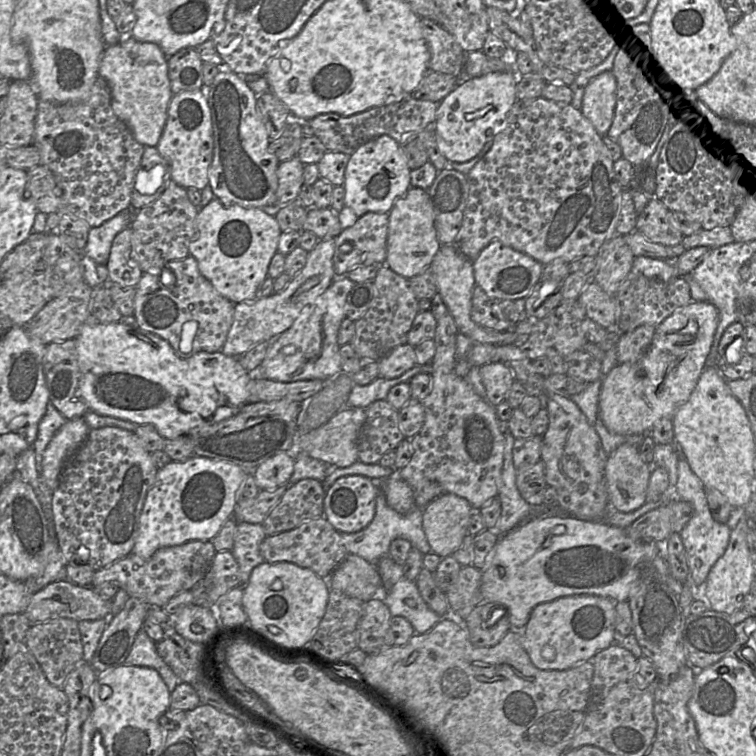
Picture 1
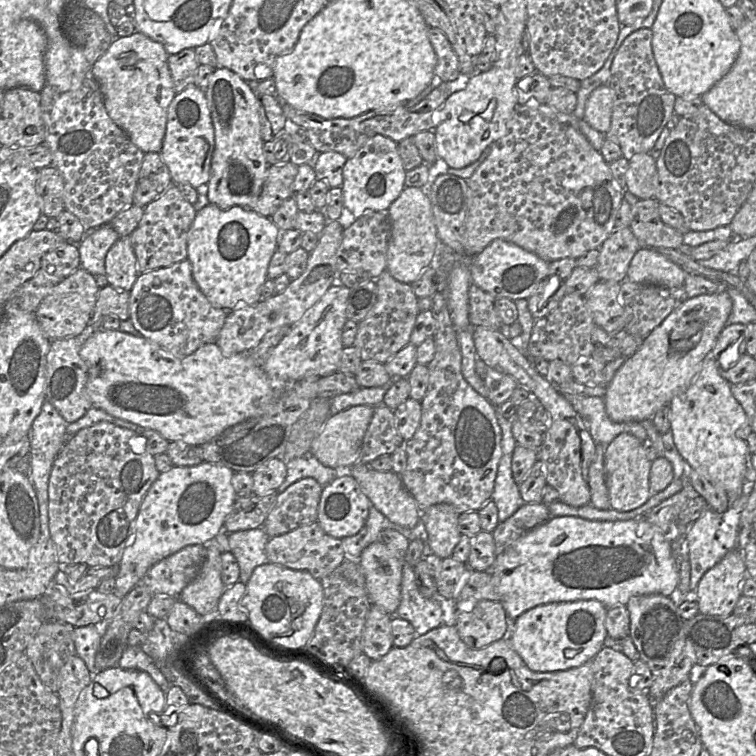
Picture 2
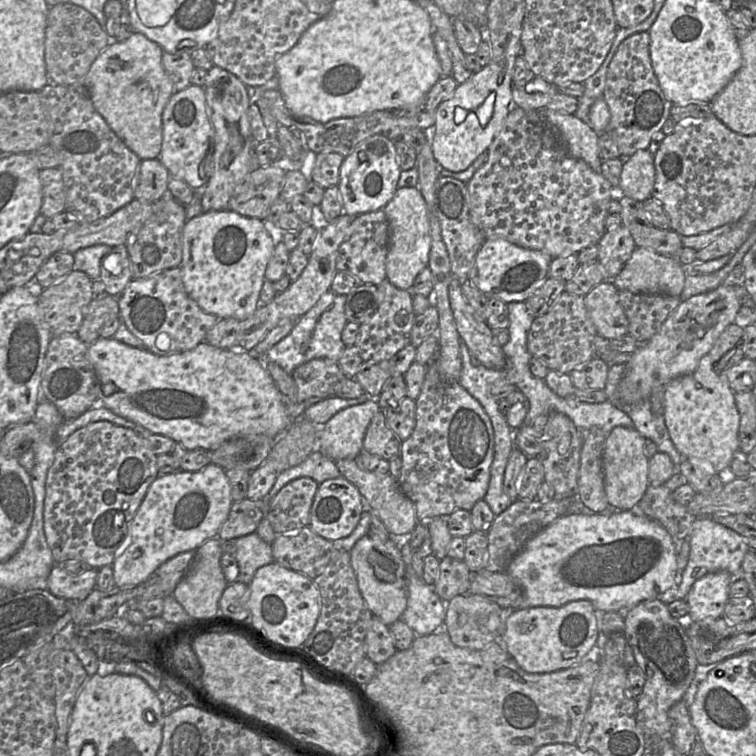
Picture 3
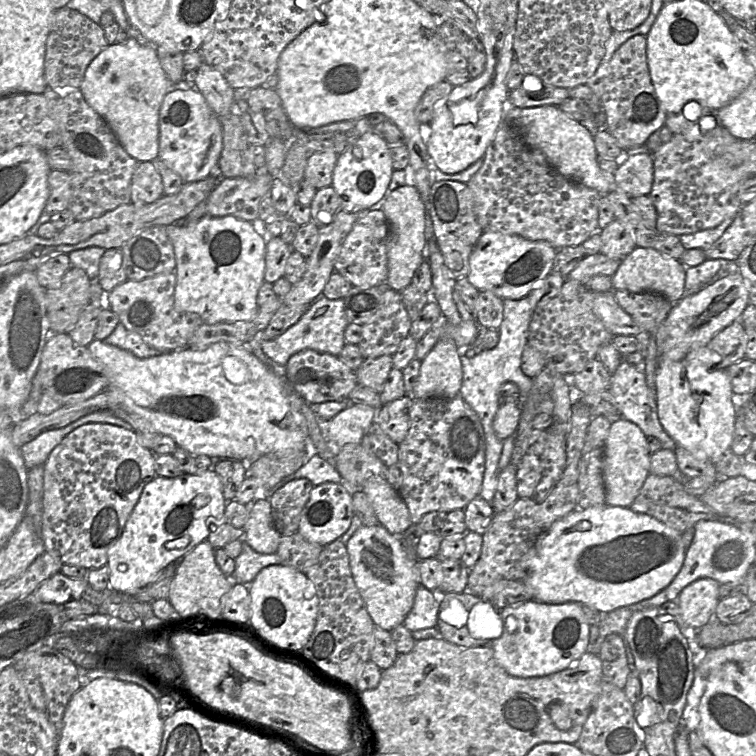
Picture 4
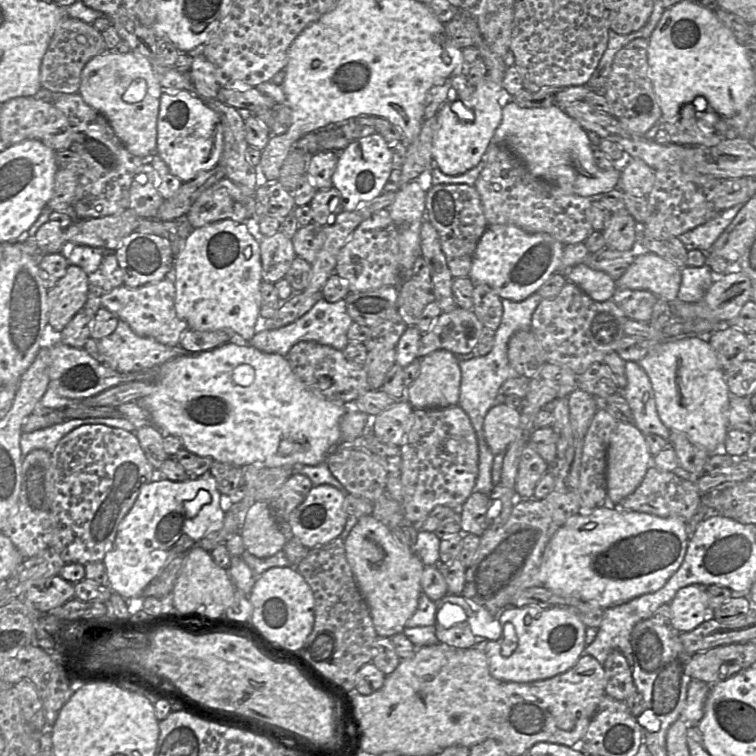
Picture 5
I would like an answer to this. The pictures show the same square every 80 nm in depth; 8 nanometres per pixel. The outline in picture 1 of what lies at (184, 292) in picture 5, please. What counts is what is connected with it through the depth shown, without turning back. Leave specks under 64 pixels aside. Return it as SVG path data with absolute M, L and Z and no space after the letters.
M213 199L207 206L199 208L195 221L195 235L189 245L189 253L198 264L202 276L216 291L233 304L253 302L258 297L258 289L268 277L268 267L278 249L282 230L275 216L260 208L244 208L239 205L224 206L218 199Z

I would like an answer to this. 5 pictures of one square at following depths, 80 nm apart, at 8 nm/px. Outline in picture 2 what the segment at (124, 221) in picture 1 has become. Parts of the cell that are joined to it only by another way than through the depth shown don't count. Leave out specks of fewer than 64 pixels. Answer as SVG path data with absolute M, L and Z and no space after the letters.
M109 223L88 231L78 244L80 267L93 276L104 275L107 252L119 237Z

